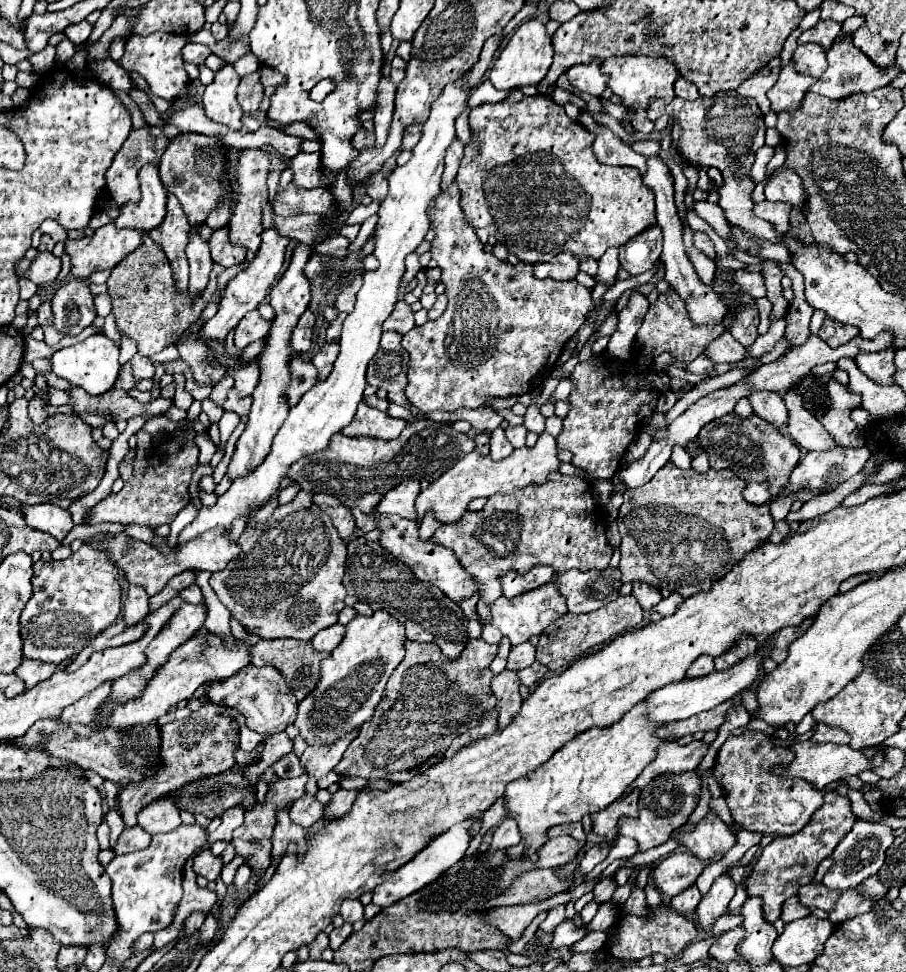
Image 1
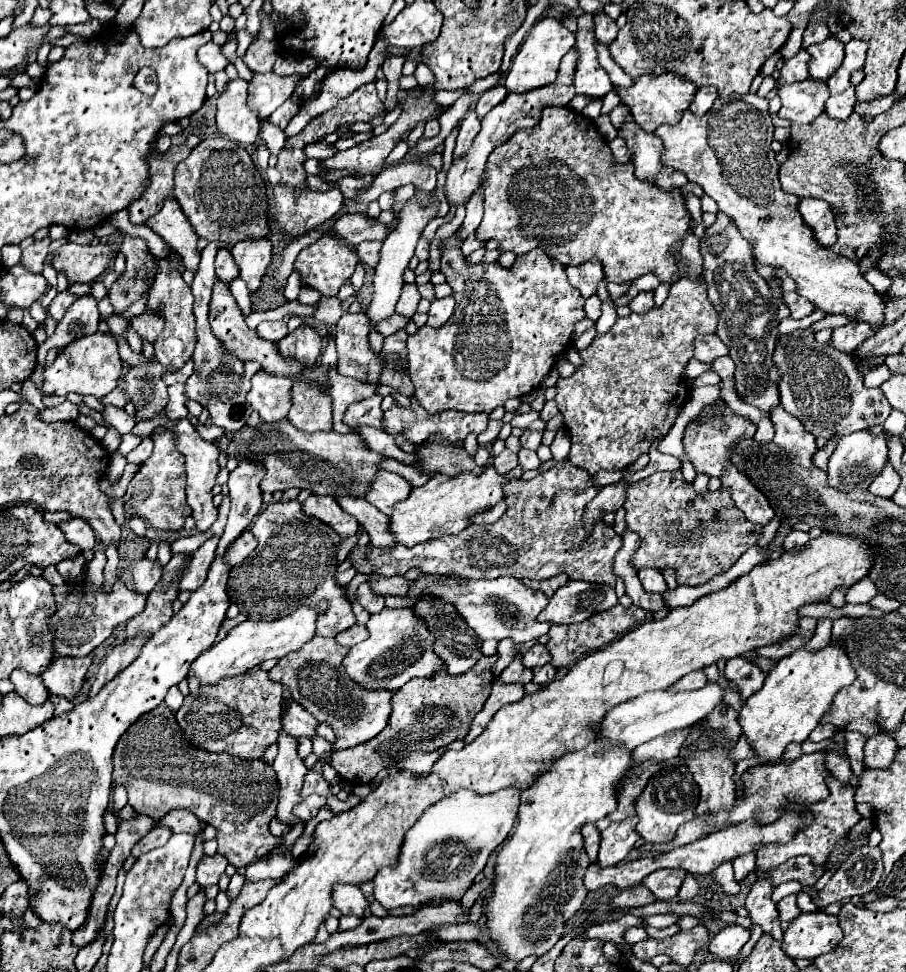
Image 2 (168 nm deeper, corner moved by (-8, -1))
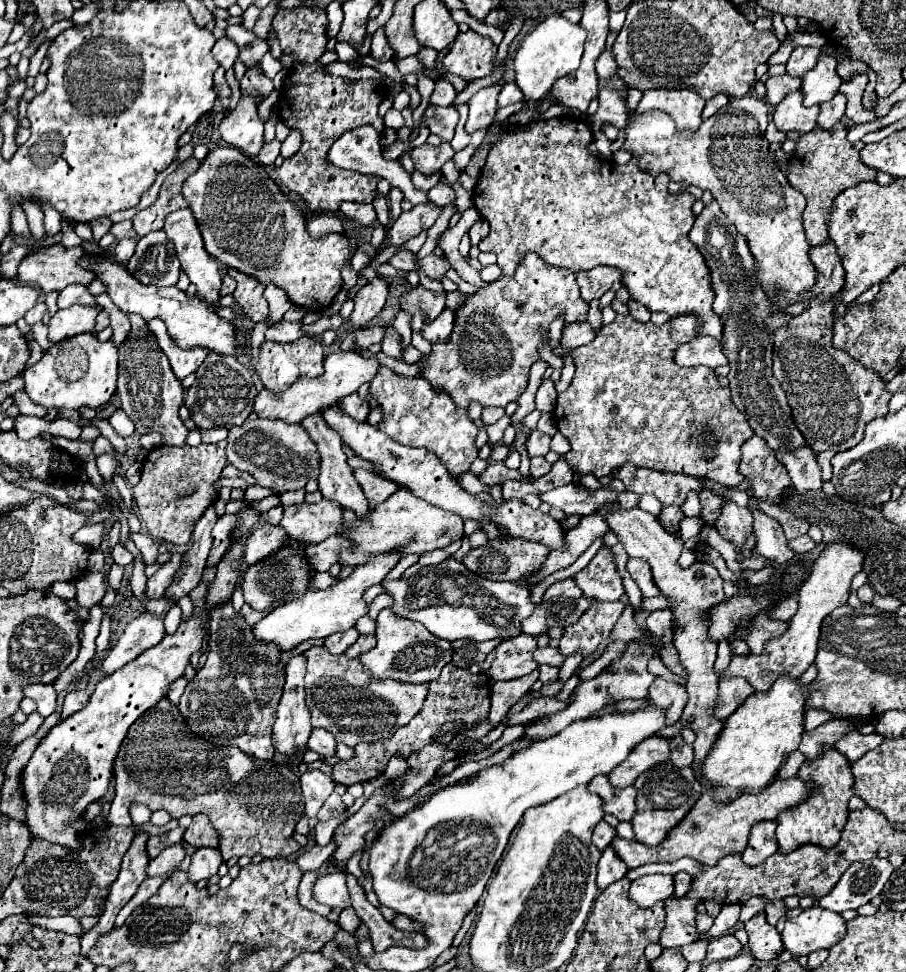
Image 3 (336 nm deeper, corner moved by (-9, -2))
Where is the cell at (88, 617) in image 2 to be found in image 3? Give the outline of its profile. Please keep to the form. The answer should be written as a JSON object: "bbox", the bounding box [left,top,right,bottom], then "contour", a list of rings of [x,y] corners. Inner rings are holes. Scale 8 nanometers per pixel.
{"bbox":[147,554,183,598],"contour":[[[171,554],[169,562],[165,562],[147,582],[147,598],[161,598],[169,588],[173,576],[179,572],[183,564],[183,554]]]}

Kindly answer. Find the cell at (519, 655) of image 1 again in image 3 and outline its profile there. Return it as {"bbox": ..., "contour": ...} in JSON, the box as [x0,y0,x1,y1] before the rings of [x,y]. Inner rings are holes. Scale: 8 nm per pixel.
{"bbox":[533,648,565,666],"contour":[[[537,648],[533,652],[533,658],[537,660],[537,664],[551,664],[551,666],[563,666],[565,662],[565,656],[557,650],[557,648]]]}

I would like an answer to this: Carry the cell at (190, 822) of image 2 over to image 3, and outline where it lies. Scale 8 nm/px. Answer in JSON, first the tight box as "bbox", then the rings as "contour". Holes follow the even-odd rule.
{"bbox":[185,814,219,848],"contour":[[[197,814],[193,818],[193,824],[187,828],[185,832],[185,842],[199,848],[199,846],[211,846],[217,848],[219,846],[219,832],[211,826],[211,822],[207,820],[207,816]]]}

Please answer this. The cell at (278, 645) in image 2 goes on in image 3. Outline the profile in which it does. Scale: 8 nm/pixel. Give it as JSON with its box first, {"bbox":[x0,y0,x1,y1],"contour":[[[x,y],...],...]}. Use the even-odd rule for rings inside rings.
{"bbox":[253,550,403,650],"contour":[[[391,550],[391,552],[377,554],[377,556],[369,558],[365,564],[355,566],[353,572],[347,578],[339,580],[337,584],[329,586],[327,590],[317,590],[317,592],[309,590],[305,596],[275,608],[269,616],[265,616],[261,622],[257,622],[253,626],[255,638],[263,640],[263,642],[273,642],[281,650],[291,650],[291,648],[295,648],[297,644],[301,644],[305,640],[327,638],[329,634],[345,632],[345,630],[353,628],[357,624],[357,620],[369,612],[369,606],[363,600],[365,590],[375,586],[375,584],[381,584],[381,580],[397,566],[397,562],[401,558],[403,558],[401,550]]]}

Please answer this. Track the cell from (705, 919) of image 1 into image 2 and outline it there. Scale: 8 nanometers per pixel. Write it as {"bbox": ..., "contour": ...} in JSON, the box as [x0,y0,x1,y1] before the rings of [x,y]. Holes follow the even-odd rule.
{"bbox":[734,853,756,883],"contour":[[[756,853],[740,855],[740,857],[734,859],[734,879],[736,879],[738,883],[754,869],[754,861],[756,861]]]}

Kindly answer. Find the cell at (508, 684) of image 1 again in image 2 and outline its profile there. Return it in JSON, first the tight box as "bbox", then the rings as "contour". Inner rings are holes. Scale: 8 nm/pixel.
{"bbox":[500,655,532,685],"contour":[[[516,655],[514,661],[502,671],[500,679],[502,679],[502,681],[508,681],[508,683],[522,683],[522,685],[526,685],[526,683],[532,681],[532,671],[526,669],[526,667],[522,665],[522,657]]]}

